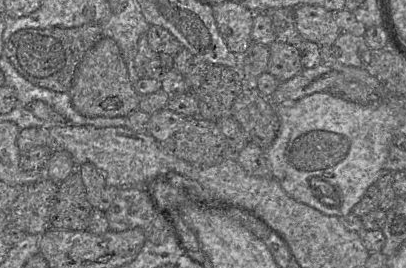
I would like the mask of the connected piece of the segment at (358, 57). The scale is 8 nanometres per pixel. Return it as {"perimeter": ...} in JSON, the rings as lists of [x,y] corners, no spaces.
{"perimeter":[[[342,32],[333,44],[337,62],[359,68],[369,68],[373,50],[364,36]]]}

